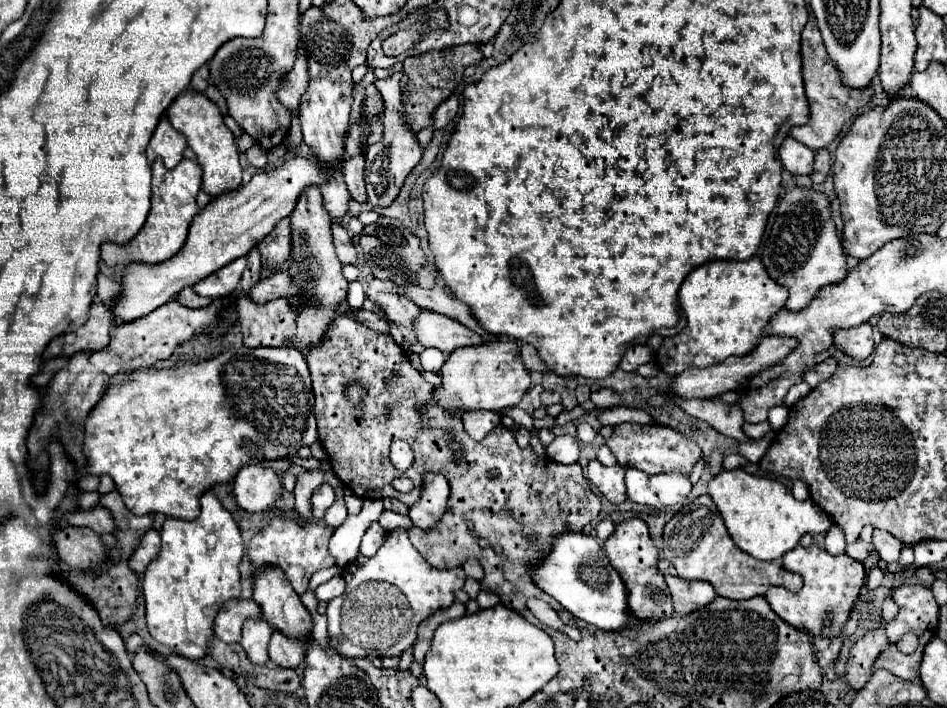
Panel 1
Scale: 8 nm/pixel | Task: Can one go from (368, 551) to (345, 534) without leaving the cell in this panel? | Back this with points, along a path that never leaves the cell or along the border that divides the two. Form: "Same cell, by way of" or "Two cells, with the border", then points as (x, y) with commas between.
Two cells, with the border (360, 555), (360, 544), (363, 536), (365, 535), (370, 525), (374, 521), (378, 521)

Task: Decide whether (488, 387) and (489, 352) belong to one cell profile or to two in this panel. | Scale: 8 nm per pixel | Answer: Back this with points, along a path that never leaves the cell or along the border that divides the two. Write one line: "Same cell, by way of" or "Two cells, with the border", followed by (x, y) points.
Same cell, by way of (489, 370)

